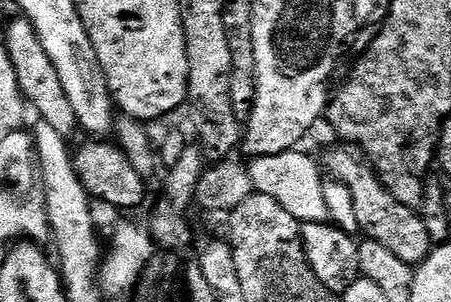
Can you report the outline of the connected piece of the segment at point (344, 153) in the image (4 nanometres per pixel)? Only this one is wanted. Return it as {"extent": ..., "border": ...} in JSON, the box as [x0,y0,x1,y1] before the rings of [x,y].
{"extent":[323,145,435,265],"border":[[[337,145],[323,159],[323,167],[329,171],[336,182],[347,185],[351,189],[351,201],[355,201],[355,221],[358,232],[364,238],[379,241],[390,253],[395,253],[399,261],[419,265],[433,250],[435,244],[427,233],[427,225],[423,225],[420,214],[414,208],[395,201],[395,197],[382,185],[364,155],[352,145]]]}

